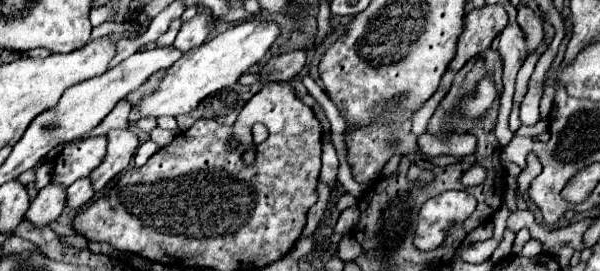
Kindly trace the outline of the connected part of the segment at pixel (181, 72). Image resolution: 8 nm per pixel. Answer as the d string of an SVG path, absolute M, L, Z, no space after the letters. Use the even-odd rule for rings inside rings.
M247 20L237 26L231 26L223 34L205 42L203 46L185 52L171 68L167 68L167 74L161 78L157 90L143 96L133 108L141 116L153 116L153 118L179 116L195 110L203 98L235 84L237 78L245 70L249 70L249 66L259 62L269 50L269 46L275 42L279 32L281 30L277 24L263 20Z

